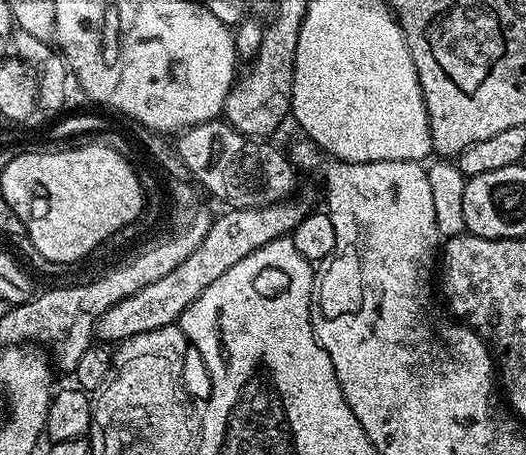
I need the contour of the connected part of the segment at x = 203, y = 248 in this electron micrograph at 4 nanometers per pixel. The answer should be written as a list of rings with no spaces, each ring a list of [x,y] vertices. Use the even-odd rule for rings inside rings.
[[[297,199],[278,201],[264,208],[228,209],[216,221],[209,224],[206,236],[200,246],[194,250],[170,275],[162,275],[158,283],[142,287],[134,295],[114,303],[96,321],[95,336],[104,343],[119,343],[134,335],[146,331],[161,329],[167,325],[177,324],[180,316],[214,283],[214,279],[226,275],[234,263],[242,263],[246,255],[258,251],[274,239],[289,236],[298,223],[307,216],[308,207]]]

